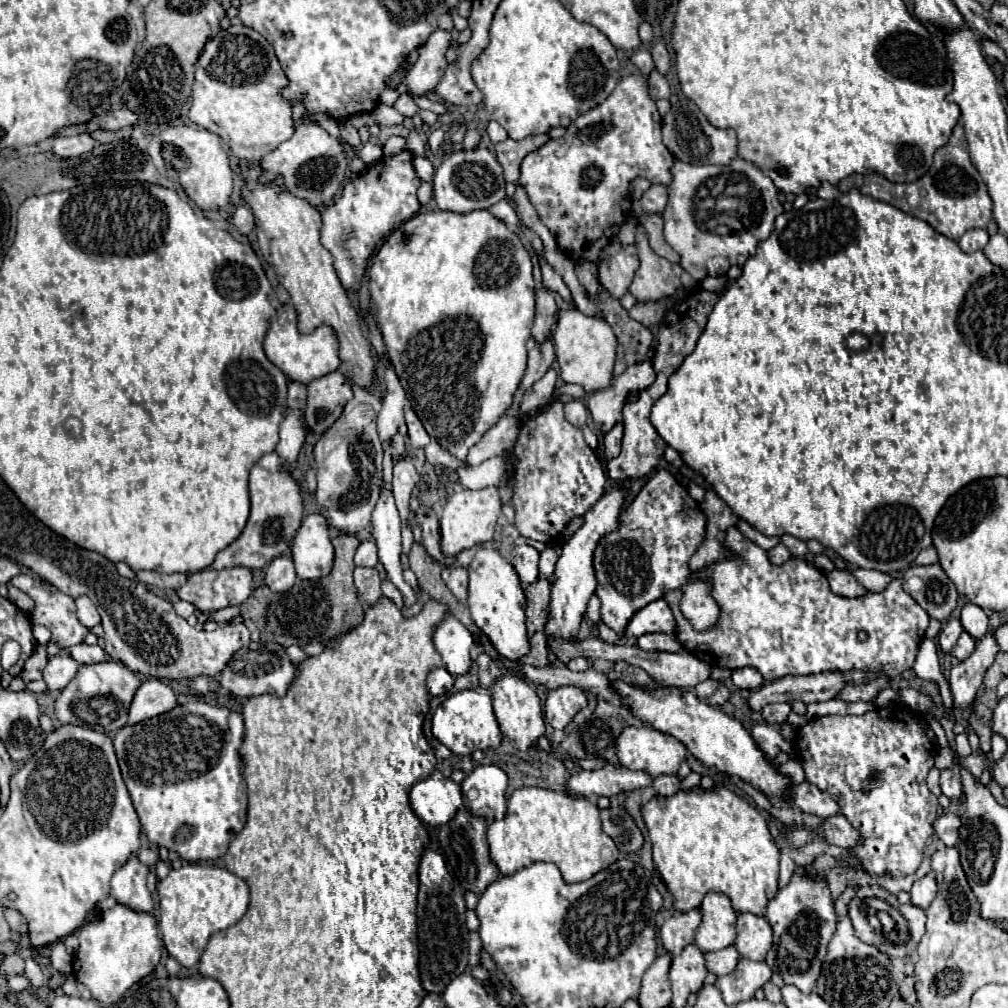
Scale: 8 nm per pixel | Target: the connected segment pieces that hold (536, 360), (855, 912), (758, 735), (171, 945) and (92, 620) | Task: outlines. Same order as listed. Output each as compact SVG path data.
M549 340L543 344L535 344L529 350L529 362L527 362L527 370L521 380L521 386L517 390L517 398L521 398L523 392L531 388L551 368L553 360L555 360L555 354L553 354L553 344Z
M877 886L859 888L857 894L855 894L855 898L853 898L851 904L849 904L849 916L851 916L853 928L855 928L855 934L857 934L859 940L863 940L865 944L871 944L871 946L879 948L883 954L889 954L889 952L893 954L893 950L889 950L891 944L885 946L885 942L879 940L879 936L877 936L875 930L871 928L871 924L869 924L869 920L867 920L867 914L865 914L865 910L863 910L865 900L867 900L867 898L877 898L877 896L887 896L887 892L881 890L881 888L877 888Z
M755 724L749 732L757 744L757 748L765 754L767 760L773 760L779 752L787 752L793 754L793 744L783 740L783 736L779 734L779 728L773 724Z
M185 862L158 883L157 892L161 912L158 930L163 936L163 944L169 956L185 968L197 964L211 934L233 926L247 912L249 904L249 888L245 880L225 868L209 864Z
M87 596L77 598L77 600L75 600L75 604L77 604L77 618L79 618L79 622L81 622L83 626L93 628L95 624L99 624L99 622L101 622L101 616L99 616L99 612L97 612L95 604L93 604Z

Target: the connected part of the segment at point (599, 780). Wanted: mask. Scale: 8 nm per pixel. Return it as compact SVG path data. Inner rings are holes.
M605 764L599 770L575 772L567 780L569 796L615 796L635 788L651 786L651 776L647 772L633 772L623 766Z

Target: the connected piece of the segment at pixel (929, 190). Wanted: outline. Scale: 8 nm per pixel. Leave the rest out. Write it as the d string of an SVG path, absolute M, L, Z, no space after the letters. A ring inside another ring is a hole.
M957 124L953 128L949 142L935 152L931 168L919 180L907 182L907 184L895 184L879 174L869 174L869 176L865 176L861 192L869 194L875 200L887 202L887 204L903 210L905 214L925 220L939 234L943 234L951 240L959 240L959 236L963 236L965 230L985 228L993 214L993 204L987 194L987 186L983 184L977 168L969 160L967 142L965 142L961 124Z

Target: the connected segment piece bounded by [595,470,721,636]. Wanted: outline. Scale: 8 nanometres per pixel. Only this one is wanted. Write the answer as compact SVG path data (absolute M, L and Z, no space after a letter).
M655 472L621 514L619 530L607 534L595 550L595 576L599 580L595 594L601 600L601 620L623 636L627 622L639 608L663 598L669 590L681 588L683 616L695 630L711 630L719 620L721 608L711 596L709 580L693 580L695 572L689 568L689 558L705 540L705 526L707 516L687 494L687 488L679 484L671 472Z

